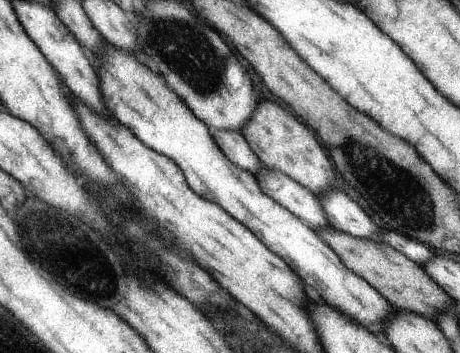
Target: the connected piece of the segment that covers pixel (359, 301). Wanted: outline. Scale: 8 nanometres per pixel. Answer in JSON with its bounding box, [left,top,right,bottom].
[97,42,395,334]

